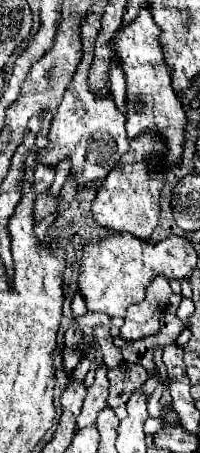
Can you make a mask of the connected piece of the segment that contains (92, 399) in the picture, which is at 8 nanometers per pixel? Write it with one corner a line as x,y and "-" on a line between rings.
98,363
94,383
90,385
90,389
86,393
82,413
78,415
78,421
76,421
78,429
94,425
98,413
106,407
106,399
108,399
108,377
106,377
106,373
108,373
108,367
104,363

